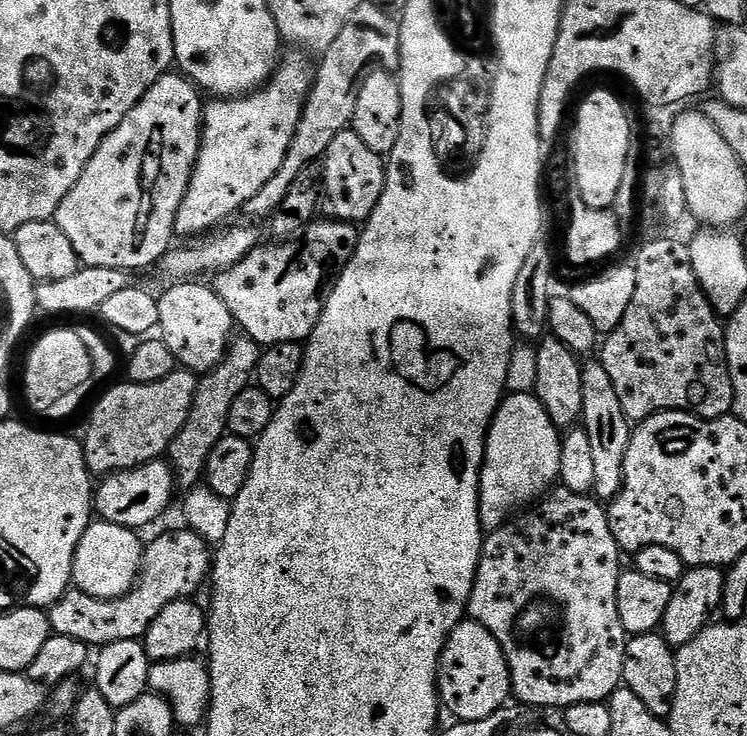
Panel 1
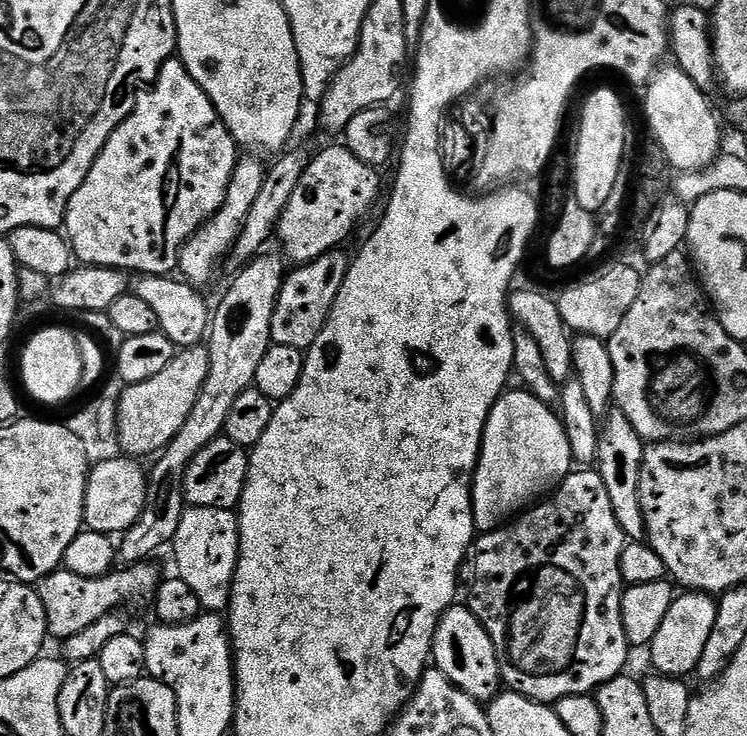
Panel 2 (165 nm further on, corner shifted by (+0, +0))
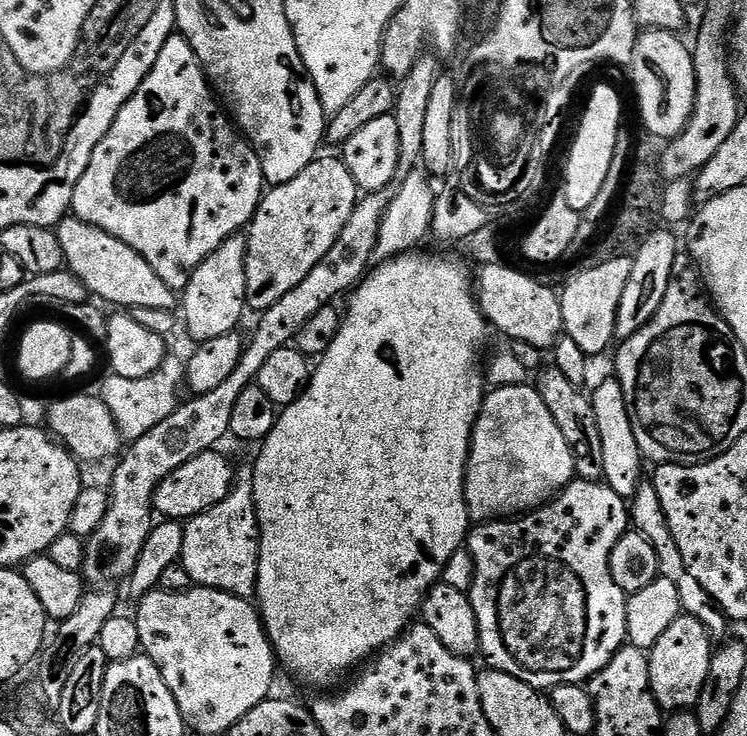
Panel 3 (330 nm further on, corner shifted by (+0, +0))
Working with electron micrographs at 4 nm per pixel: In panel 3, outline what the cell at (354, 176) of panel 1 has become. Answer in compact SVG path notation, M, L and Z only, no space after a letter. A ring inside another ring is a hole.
M324 159L313 160L298 178L269 187L246 229L246 305L253 313L274 306L282 294L290 294L322 262L354 210L358 189L350 170L343 159Z

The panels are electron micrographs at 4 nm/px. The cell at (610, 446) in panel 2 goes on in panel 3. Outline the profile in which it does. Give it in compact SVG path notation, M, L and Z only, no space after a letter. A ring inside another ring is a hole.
M641 486L636 495L630 500L630 524L635 531L641 532L654 546L654 554L658 554L658 566L660 575L670 578L678 590L680 607L683 615L693 616L701 621L713 637L718 638L730 627L729 621L723 612L708 599L706 590L698 586L698 581L690 578L690 570L686 570L686 562L682 562L682 550L678 550L678 542L674 542L674 534L670 534L670 526L666 522L666 514L662 510L662 502L658 498L658 490L651 486Z

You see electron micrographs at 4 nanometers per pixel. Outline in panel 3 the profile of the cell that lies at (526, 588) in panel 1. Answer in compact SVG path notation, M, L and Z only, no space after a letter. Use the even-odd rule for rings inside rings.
M579 478L573 479L572 483L567 484L556 499L548 501L544 507L538 508L534 512L529 512L519 518L477 523L468 533L466 552L472 555L472 564L476 567L476 573L472 576L470 599L472 614L478 622L480 631L479 655L488 659L487 667L497 672L510 674L537 690L551 690L563 684L583 685L598 675L614 658L616 651L625 647L628 639L626 634L628 596L616 585L610 574L610 554L629 528L630 508L625 497L614 494L614 490L610 490L610 486L601 481Z

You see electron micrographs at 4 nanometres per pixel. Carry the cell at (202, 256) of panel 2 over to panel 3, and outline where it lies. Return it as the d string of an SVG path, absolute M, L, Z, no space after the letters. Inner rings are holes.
M237 234L226 238L226 242L222 242L222 246L218 246L218 250L214 250L214 254L210 254L202 261L195 270L192 271L192 277L187 286L182 290L182 308L184 304L184 320L182 316L182 324L188 327L190 335L196 339L196 342L203 342L205 340L213 340L214 338L222 338L222 334L230 334L237 331L241 326L240 319L243 318L244 312L246 313L246 254L248 253L248 241L243 235Z

